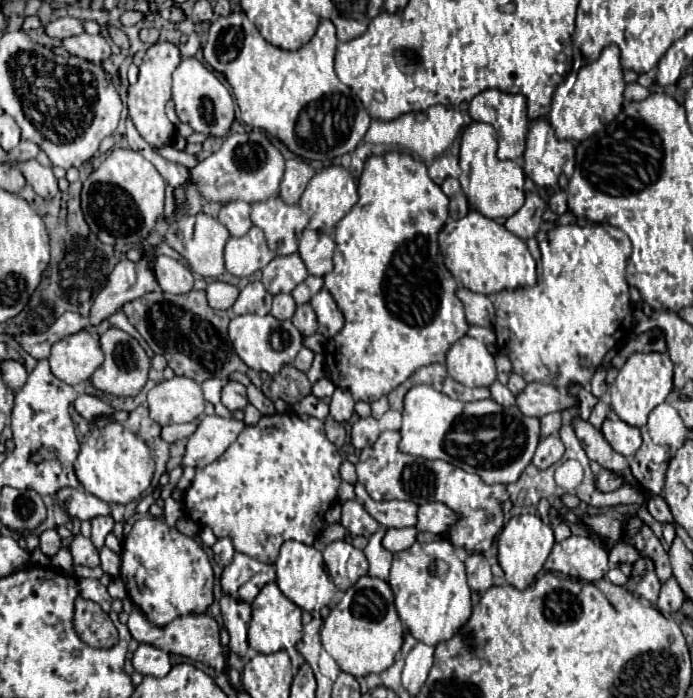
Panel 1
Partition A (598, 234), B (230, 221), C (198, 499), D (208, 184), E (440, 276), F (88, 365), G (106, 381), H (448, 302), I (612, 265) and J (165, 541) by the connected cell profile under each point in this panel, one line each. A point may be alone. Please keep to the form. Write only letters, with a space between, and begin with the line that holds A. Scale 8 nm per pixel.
A I
B
C
D
E H
F
G
J

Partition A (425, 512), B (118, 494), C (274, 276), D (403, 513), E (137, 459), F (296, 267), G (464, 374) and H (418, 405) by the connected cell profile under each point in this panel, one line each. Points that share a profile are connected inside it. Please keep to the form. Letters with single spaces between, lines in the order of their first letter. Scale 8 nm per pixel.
A
B E
C F
D
G
H

